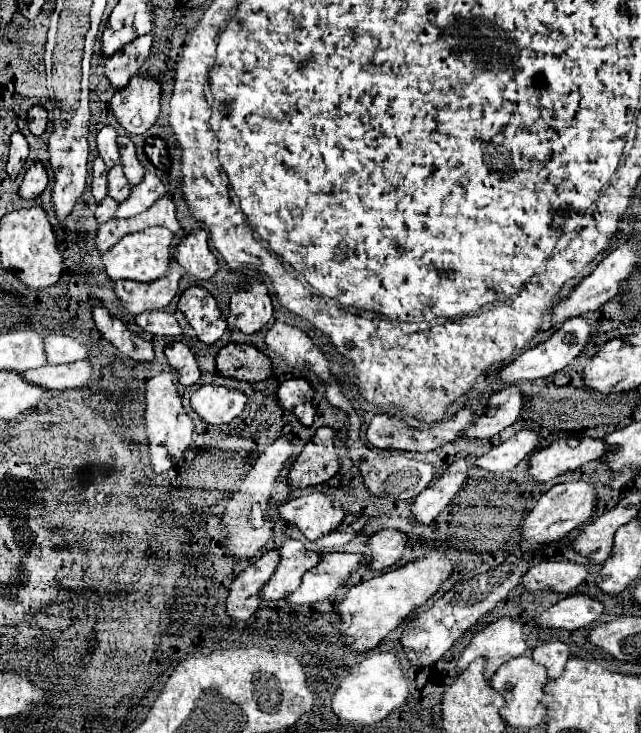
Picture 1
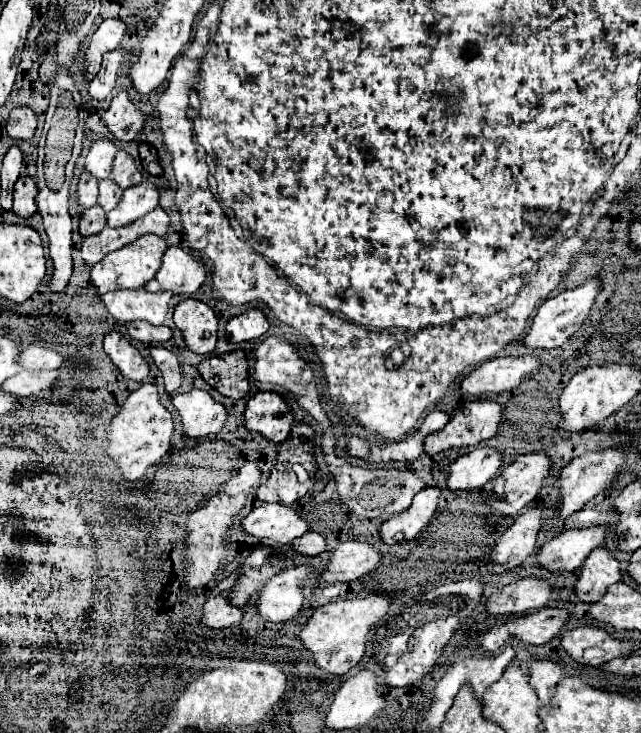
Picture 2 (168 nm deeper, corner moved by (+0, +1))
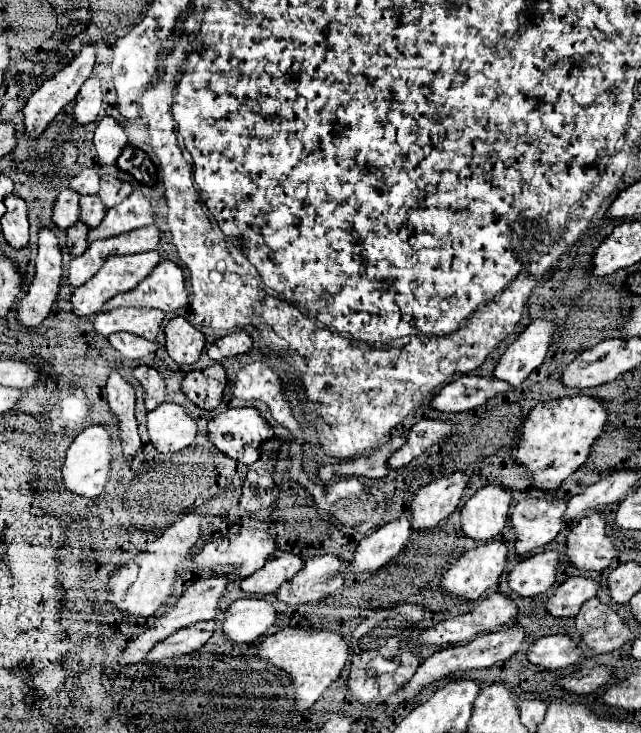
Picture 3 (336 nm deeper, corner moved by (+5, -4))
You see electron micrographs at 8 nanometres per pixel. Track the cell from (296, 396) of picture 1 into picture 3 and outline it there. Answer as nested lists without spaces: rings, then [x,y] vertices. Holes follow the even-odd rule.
[[[234,408],[208,422],[206,436],[222,454],[240,464],[254,464],[260,458],[260,444],[274,436],[270,424],[254,408]]]

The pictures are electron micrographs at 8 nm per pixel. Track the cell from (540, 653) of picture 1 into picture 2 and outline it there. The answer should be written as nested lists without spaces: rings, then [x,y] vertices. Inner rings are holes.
[[[535,659],[529,667],[529,673],[531,673],[531,685],[537,689],[539,705],[547,705],[551,695],[555,693],[559,677],[563,675],[561,665],[551,659]]]

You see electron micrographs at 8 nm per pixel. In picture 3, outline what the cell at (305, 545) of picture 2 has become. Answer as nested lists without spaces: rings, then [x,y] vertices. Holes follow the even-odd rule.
[[[274,550],[274,554],[270,554],[270,558],[266,560],[264,568],[240,582],[240,590],[246,594],[272,594],[282,582],[290,580],[296,572],[300,572],[302,564],[304,562],[298,556]]]

